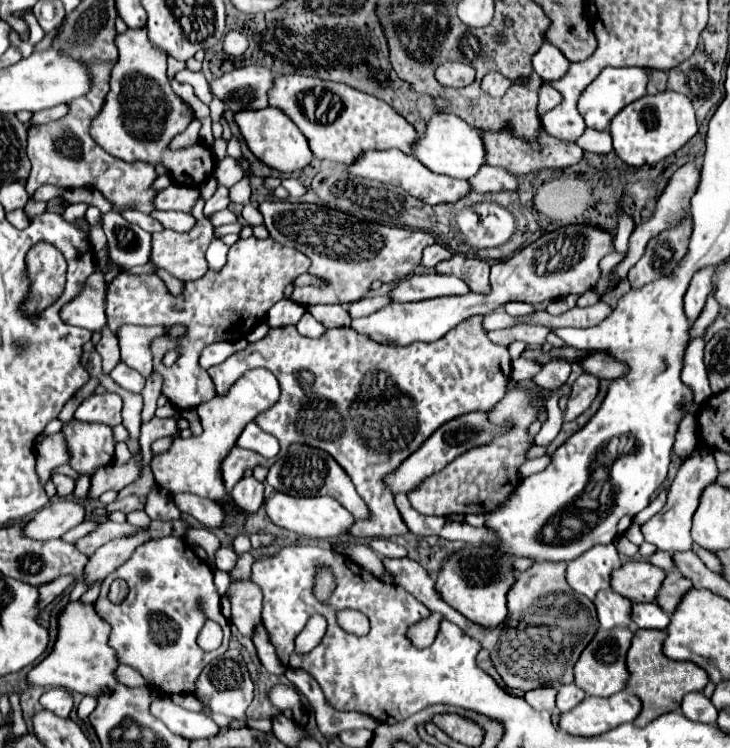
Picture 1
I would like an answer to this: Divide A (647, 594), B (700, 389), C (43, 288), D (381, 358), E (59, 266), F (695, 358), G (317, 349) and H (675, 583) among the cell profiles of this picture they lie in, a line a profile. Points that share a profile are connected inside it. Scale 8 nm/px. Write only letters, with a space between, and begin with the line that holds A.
A
B F
C E
D G
H

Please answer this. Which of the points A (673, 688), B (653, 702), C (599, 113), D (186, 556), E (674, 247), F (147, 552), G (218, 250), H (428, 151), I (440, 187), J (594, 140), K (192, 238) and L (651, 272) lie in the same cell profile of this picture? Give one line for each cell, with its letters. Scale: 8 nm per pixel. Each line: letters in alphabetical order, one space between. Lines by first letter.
A B
C
D F
E L
G
H
I
J
K

